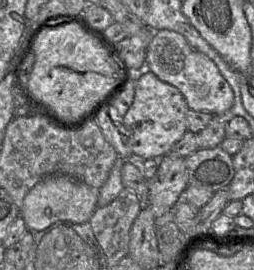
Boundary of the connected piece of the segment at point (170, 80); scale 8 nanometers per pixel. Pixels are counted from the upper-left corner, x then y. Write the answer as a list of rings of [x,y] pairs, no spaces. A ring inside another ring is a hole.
[[[171,30],[154,31],[146,48],[145,68],[160,80],[176,87],[184,96],[189,109],[223,114],[234,102],[234,92],[216,64],[205,54],[194,49],[184,36]]]

